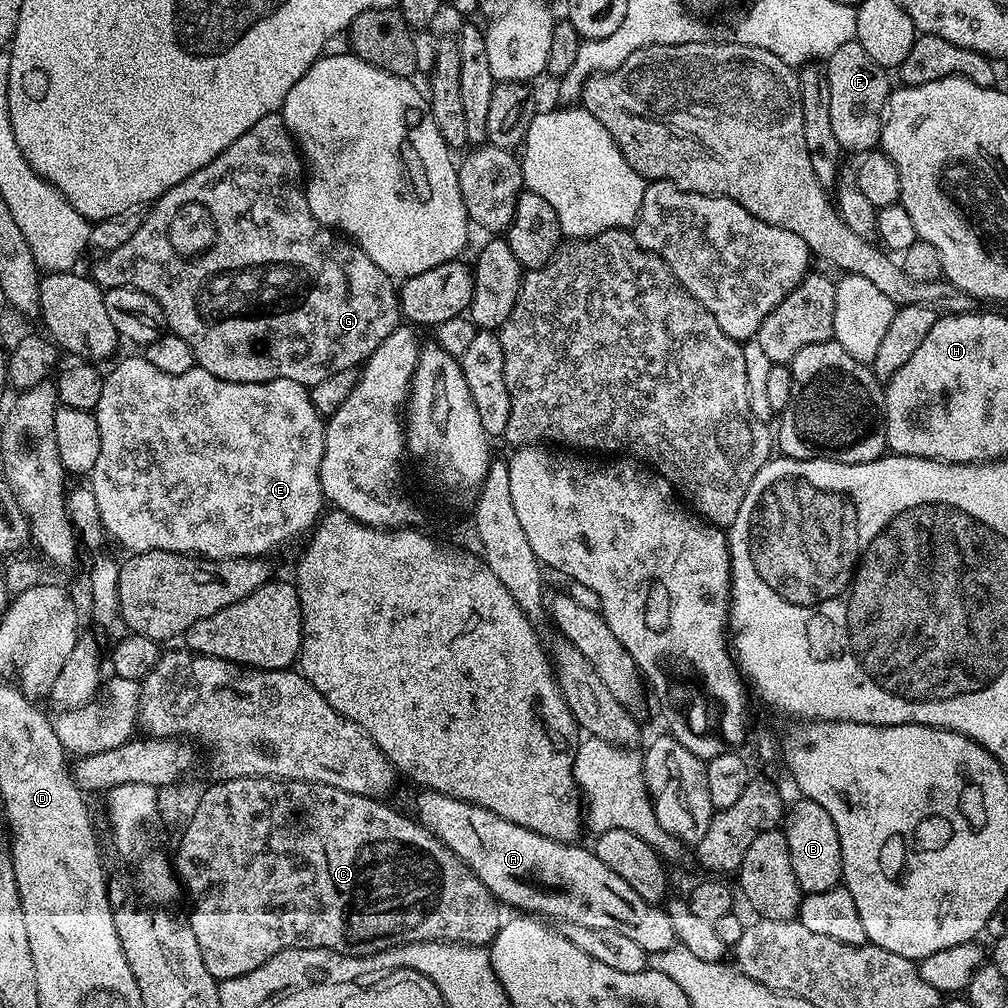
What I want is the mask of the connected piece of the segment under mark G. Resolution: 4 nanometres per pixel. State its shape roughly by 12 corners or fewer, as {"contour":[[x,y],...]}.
{"contour":[[280,112],[90,271],[226,382],[311,386],[401,327],[310,214]]}

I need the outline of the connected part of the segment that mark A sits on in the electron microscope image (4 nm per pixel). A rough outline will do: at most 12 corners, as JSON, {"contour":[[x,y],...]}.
{"contour":[[424,790],[415,819],[501,905],[677,947],[591,847]]}

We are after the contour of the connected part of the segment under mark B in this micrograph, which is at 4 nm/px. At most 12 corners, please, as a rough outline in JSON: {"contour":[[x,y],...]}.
{"contour":[[797,799],[782,821],[804,894],[841,883],[834,818]]}

